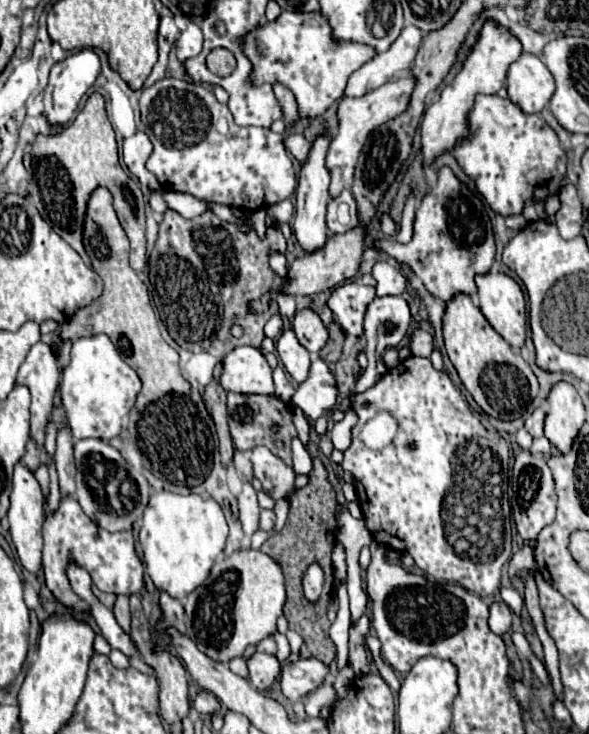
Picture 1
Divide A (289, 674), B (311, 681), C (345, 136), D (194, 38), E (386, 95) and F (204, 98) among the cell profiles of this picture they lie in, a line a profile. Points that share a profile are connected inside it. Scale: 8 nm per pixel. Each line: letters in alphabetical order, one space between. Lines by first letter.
A B
C E
D
F

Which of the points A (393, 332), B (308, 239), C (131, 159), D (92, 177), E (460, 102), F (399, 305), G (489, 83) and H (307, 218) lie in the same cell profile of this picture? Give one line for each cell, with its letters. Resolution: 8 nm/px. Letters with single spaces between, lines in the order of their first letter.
A F
B H
C
D
E G

